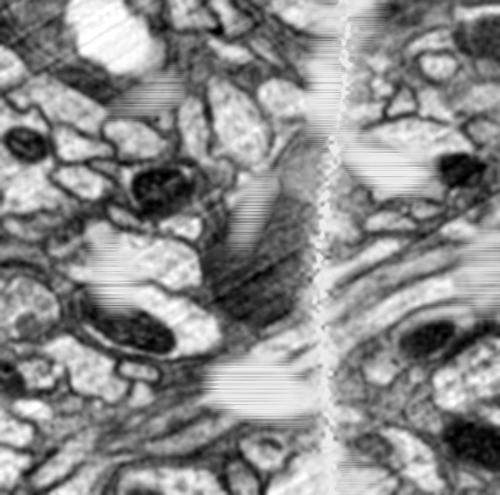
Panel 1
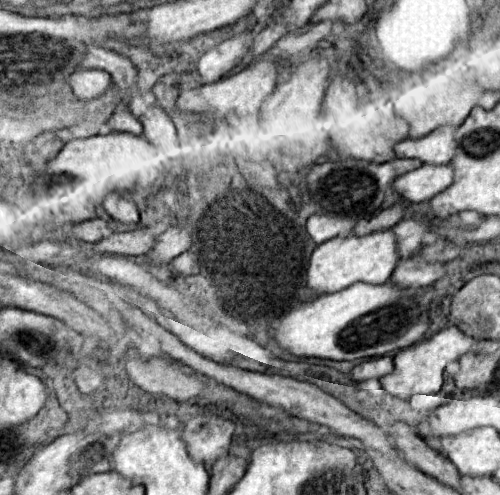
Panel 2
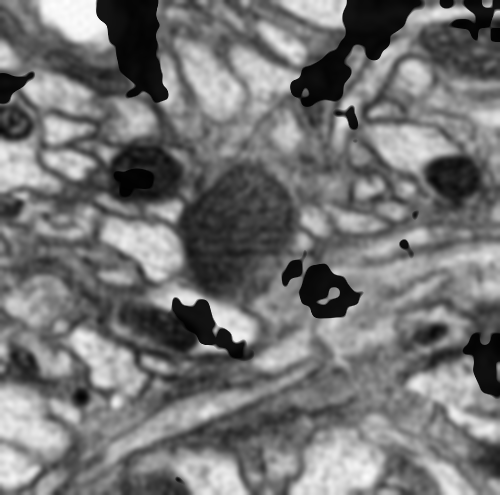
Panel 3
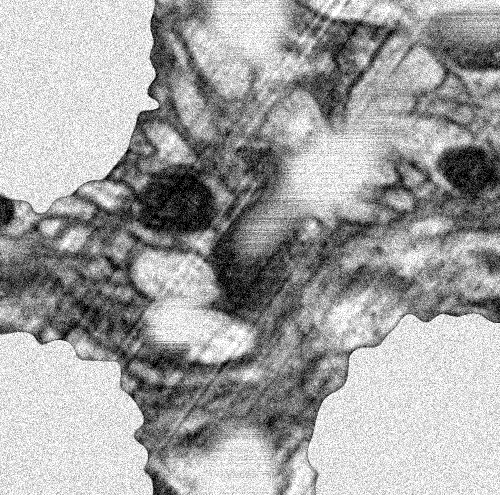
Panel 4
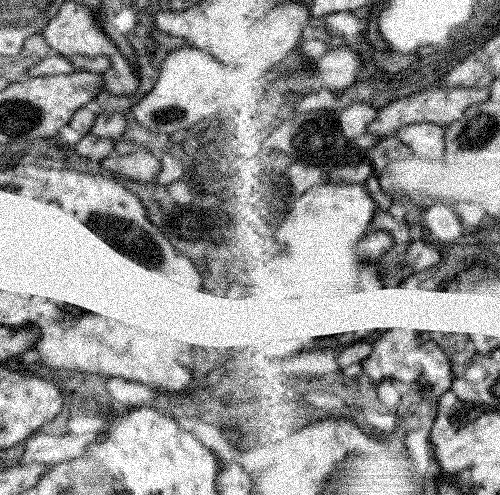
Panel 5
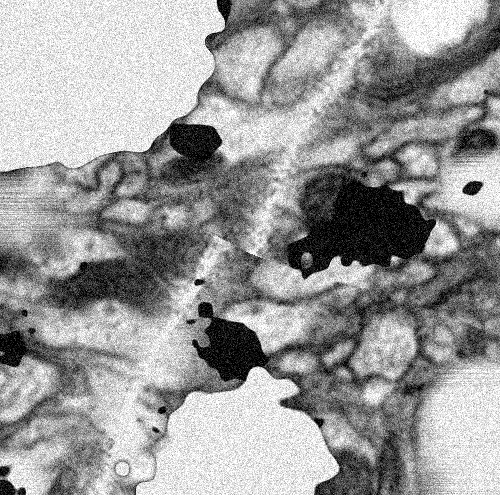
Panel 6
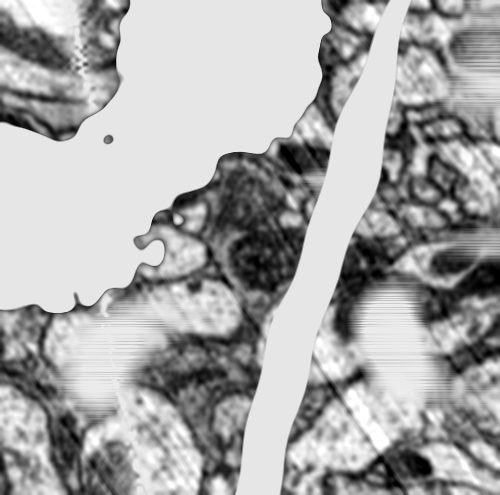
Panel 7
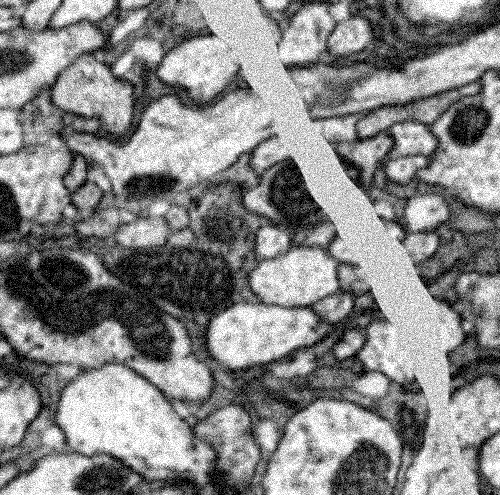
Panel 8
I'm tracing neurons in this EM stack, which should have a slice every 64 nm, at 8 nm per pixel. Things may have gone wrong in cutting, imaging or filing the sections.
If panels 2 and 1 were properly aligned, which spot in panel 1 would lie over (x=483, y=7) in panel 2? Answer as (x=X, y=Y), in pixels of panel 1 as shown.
(x=45, y=14)

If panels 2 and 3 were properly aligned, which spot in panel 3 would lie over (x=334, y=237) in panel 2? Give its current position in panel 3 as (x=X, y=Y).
(x=156, y=217)

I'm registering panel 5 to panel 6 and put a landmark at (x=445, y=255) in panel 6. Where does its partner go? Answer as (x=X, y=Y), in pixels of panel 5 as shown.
(x=446, y=241)

